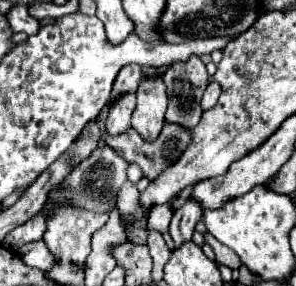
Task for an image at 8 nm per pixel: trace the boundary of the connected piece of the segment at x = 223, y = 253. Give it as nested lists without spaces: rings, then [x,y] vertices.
[[[206,234],[206,242],[214,248],[214,252],[216,252],[216,262],[218,262],[218,264],[228,266],[228,268],[232,268],[232,270],[238,270],[238,268],[240,268],[240,258],[236,256],[234,250],[230,250],[230,248],[224,246],[224,244],[220,244],[212,234]]]

